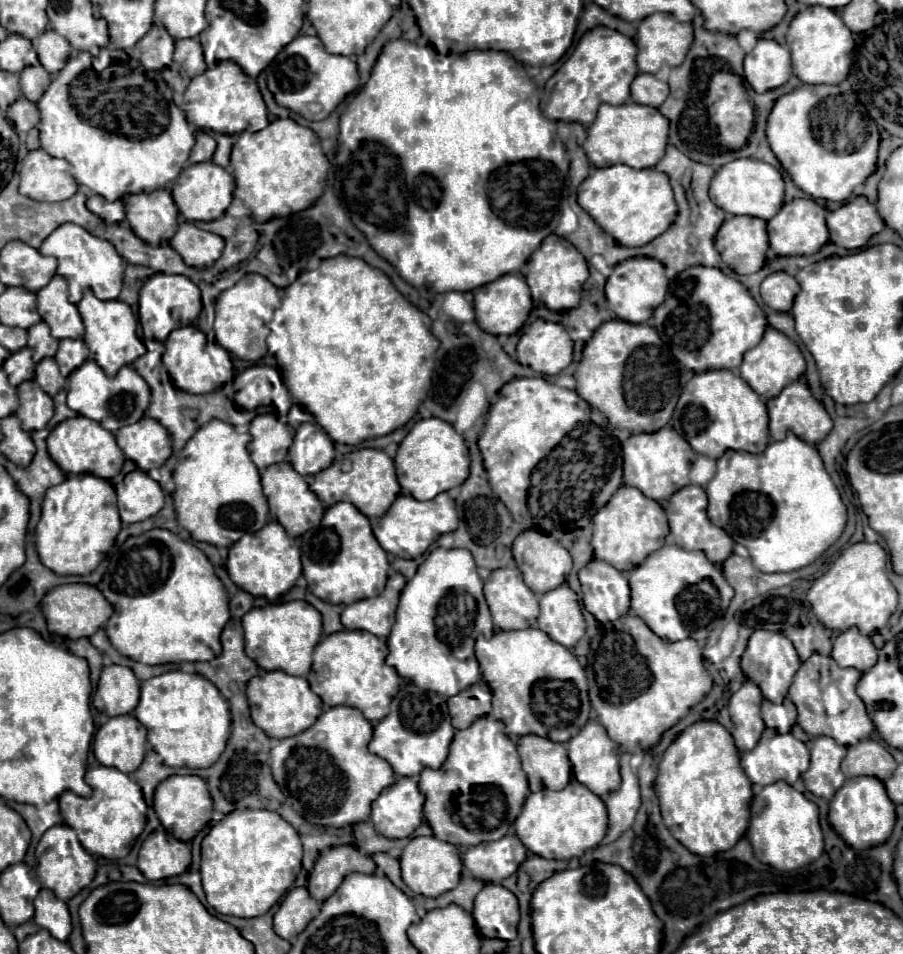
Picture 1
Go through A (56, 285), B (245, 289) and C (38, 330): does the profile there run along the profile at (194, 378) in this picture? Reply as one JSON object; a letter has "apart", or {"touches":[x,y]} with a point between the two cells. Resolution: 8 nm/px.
{"A":"apart","B":{"touches":[222,347]},"C":"apart"}

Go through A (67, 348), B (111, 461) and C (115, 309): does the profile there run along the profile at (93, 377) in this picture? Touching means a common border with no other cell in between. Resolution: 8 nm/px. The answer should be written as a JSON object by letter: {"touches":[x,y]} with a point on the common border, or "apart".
{"A":{"touches":[77,368]},"B":{"touches":[96,422]},"C":{"touches":[103,369]}}

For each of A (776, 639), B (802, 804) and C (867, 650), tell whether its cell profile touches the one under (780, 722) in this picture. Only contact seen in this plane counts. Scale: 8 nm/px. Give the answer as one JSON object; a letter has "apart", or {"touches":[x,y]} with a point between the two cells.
{"A":{"touches":[773,702]},"B":"apart","C":"apart"}

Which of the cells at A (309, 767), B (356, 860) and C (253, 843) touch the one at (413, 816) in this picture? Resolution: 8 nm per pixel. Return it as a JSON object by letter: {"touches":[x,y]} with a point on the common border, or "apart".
{"A":{"touches":[378,795]},"B":"apart","C":"apart"}

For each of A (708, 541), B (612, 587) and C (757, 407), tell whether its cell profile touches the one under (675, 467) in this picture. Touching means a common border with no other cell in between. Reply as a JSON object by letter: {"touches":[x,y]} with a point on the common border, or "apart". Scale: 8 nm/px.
{"A":{"touches":[678,490]},"B":"apart","C":{"touches":[684,438]}}

